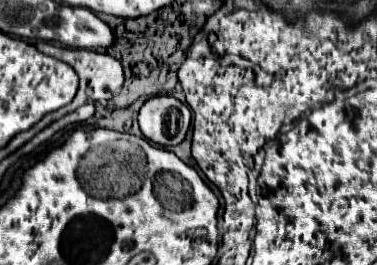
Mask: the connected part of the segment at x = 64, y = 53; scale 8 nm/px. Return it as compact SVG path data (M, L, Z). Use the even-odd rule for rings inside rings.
M43 40L35 42L35 46L41 52L69 64L79 76L79 92L75 94L73 102L69 104L71 112L75 108L79 108L85 100L111 100L121 90L121 86L125 82L123 64L117 58L113 58L111 54L97 52L97 50L83 50L83 48L61 48L61 46L55 46L51 42L43 42Z

